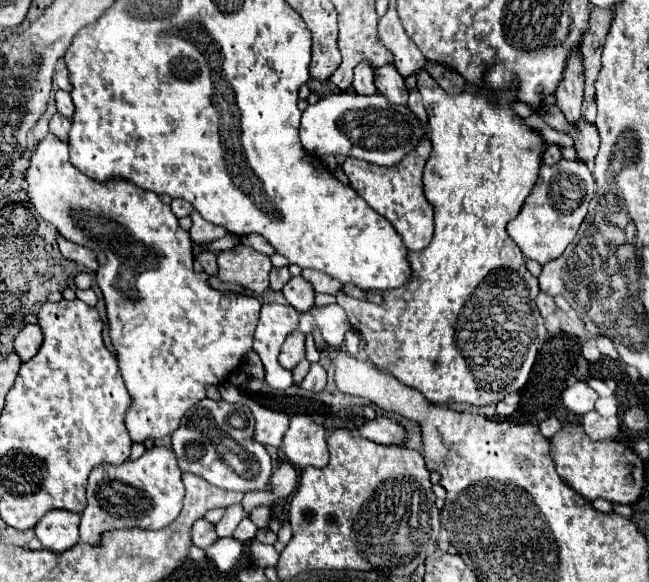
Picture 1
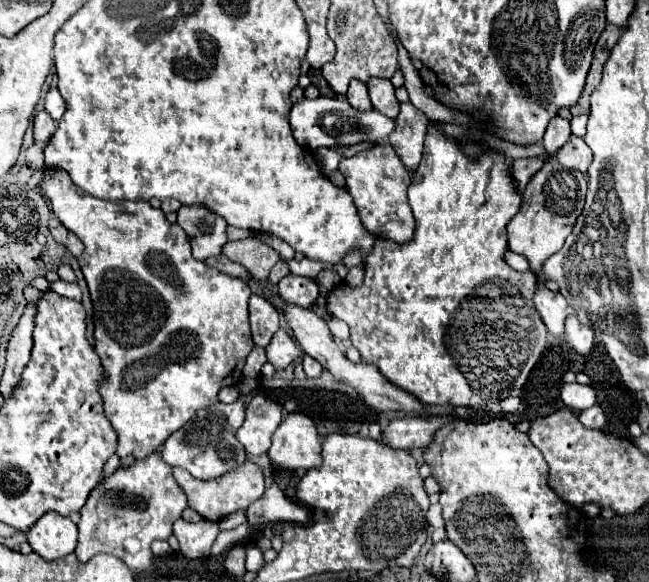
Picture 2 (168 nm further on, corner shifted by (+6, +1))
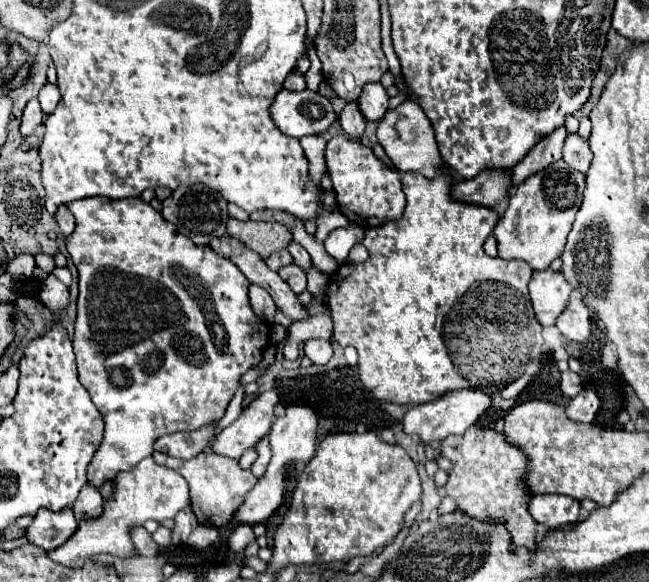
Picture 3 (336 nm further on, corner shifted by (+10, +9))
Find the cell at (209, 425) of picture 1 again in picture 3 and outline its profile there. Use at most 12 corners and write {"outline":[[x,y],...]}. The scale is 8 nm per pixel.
{"outline":[[218,422],[192,432],[166,434],[154,448],[190,460],[206,452]]}

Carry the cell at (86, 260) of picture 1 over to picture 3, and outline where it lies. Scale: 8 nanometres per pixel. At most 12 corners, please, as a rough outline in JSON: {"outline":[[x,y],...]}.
{"outline":[[64,206],[56,210],[56,220],[64,234],[74,230],[74,218]]}

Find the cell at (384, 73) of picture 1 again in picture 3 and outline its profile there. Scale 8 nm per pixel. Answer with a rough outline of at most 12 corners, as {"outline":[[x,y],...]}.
{"outline":[[368,82],[358,98],[366,120],[382,120],[388,100],[380,82]]}

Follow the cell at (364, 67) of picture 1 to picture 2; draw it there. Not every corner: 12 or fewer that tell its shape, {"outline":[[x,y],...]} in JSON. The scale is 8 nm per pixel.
{"outline":[[350,82],[346,98],[352,108],[372,108],[367,85]]}

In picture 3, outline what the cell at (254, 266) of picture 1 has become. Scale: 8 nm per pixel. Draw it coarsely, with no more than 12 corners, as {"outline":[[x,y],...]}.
{"outline":[[238,222],[226,232],[248,250],[268,258],[292,240],[286,226]]}

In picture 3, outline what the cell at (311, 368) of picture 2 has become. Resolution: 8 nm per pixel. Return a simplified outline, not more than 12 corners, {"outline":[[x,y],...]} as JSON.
{"outline":[[306,340],[304,354],[312,364],[332,358],[328,340]]}

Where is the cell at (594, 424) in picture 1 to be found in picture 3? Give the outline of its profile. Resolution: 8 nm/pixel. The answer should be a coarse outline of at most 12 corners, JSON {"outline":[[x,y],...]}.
{"outline":[[582,390],[566,406],[576,422],[594,422],[598,396]]}

